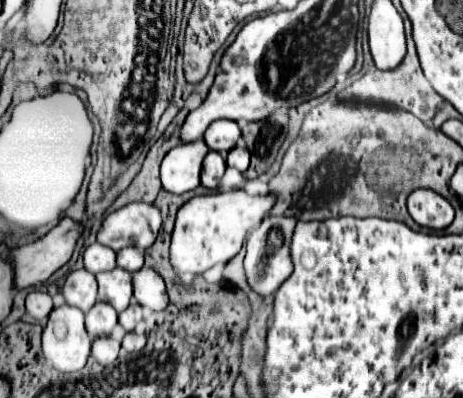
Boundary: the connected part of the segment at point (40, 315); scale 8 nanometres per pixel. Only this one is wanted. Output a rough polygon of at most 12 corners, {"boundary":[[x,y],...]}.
{"boundary":[[44,291],[26,297],[26,311],[42,321],[52,311],[52,297]]}

